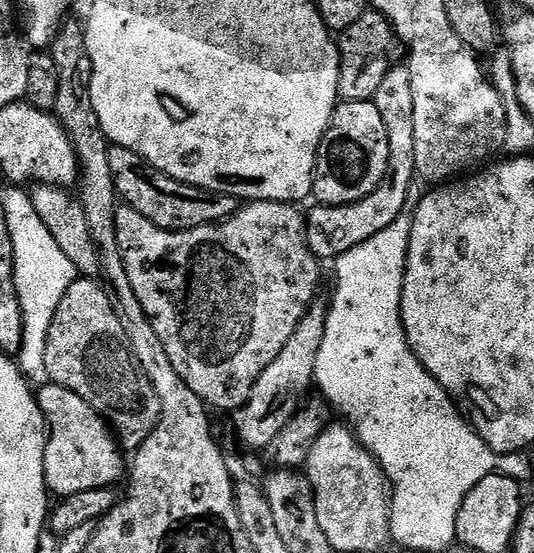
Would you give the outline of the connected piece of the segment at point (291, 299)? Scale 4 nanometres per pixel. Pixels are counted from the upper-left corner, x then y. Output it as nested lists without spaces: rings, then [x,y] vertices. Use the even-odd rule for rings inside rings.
[[[248,202],[241,205],[235,214],[231,214],[224,222],[214,222],[188,231],[166,231],[156,227],[146,217],[129,208],[116,211],[117,240],[122,252],[122,260],[126,264],[126,276],[130,276],[130,284],[134,288],[134,296],[142,304],[154,332],[158,332],[158,340],[162,340],[162,348],[166,348],[166,356],[170,356],[170,364],[174,364],[174,372],[182,376],[182,380],[197,394],[205,406],[216,410],[235,412],[246,404],[252,395],[258,376],[262,376],[265,368],[286,348],[286,340],[294,336],[294,328],[298,328],[298,320],[306,316],[306,312],[317,301],[316,289],[320,286],[321,263],[312,255],[308,247],[308,237],[304,234],[306,218],[299,214],[297,207],[291,202]]]

